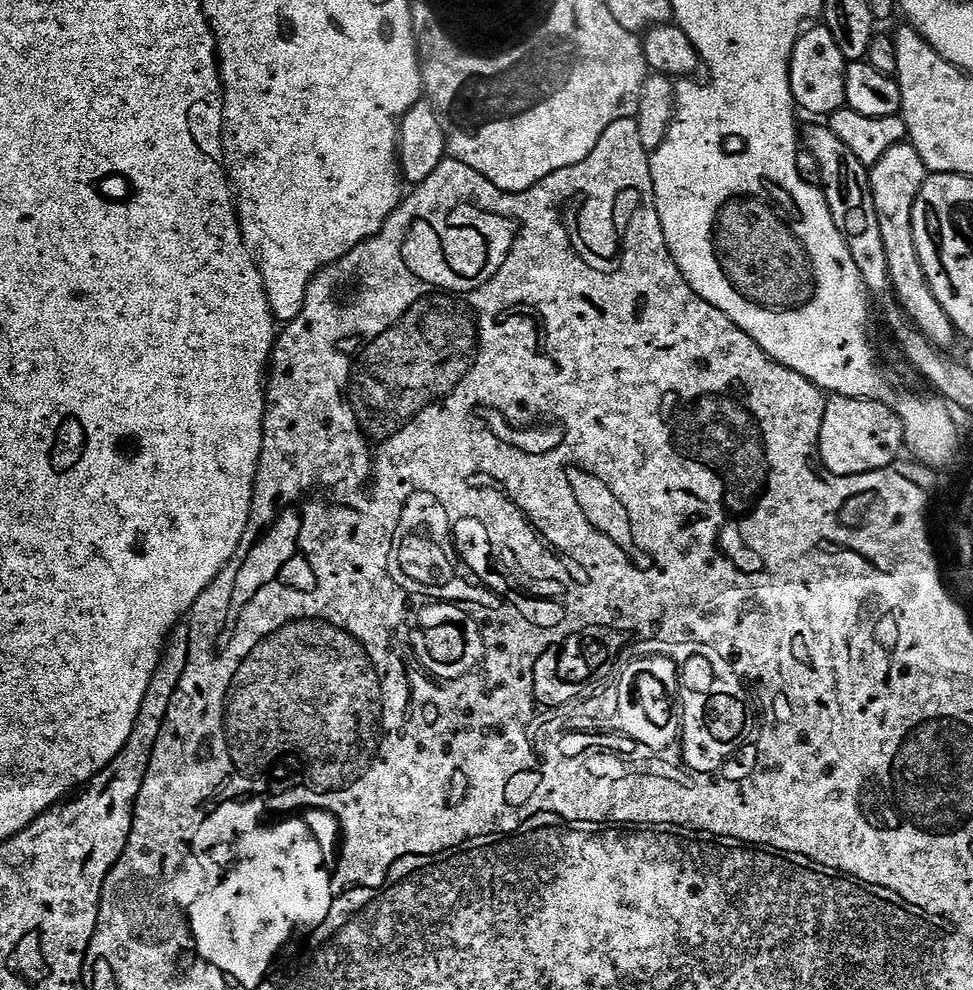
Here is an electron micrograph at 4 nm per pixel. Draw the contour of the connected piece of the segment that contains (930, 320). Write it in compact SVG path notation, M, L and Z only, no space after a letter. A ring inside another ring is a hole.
M911 142L895 144L877 164L871 165L872 197L878 210L878 222L882 226L882 242L886 246L886 258L890 262L890 278L906 314L916 323L918 330L930 338L930 342L941 350L951 349L954 329L952 320L942 310L942 306L934 298L932 288L928 285L926 274L922 270L922 262L916 253L912 215L914 202L922 190L930 173L922 162L918 150L914 150Z

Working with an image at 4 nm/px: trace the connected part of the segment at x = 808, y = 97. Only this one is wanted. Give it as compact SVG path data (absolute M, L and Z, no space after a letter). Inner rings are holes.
M823 26L809 27L797 40L792 51L790 86L797 109L804 111L805 108L810 115L816 116L812 118L828 118L833 112L845 107L845 67L846 61L842 50L838 50L838 45L834 43L834 34L830 34L830 30Z

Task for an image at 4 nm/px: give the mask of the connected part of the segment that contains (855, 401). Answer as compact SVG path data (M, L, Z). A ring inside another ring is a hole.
M833 395L825 403L820 462L835 476L857 476L893 467L901 459L900 452L904 451L904 427L900 417L882 401Z

